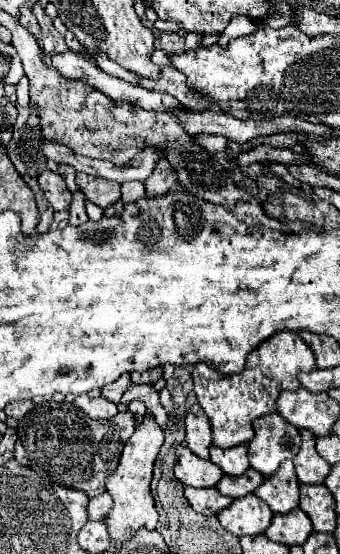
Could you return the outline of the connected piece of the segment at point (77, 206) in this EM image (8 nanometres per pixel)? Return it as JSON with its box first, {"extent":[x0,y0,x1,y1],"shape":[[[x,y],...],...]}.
{"extent":[68,184,88,226],"shape":[[[78,184],[68,186],[68,190],[72,192],[72,204],[70,204],[70,226],[80,226],[84,222],[88,222],[88,216],[84,216],[84,194],[80,192]]]}

